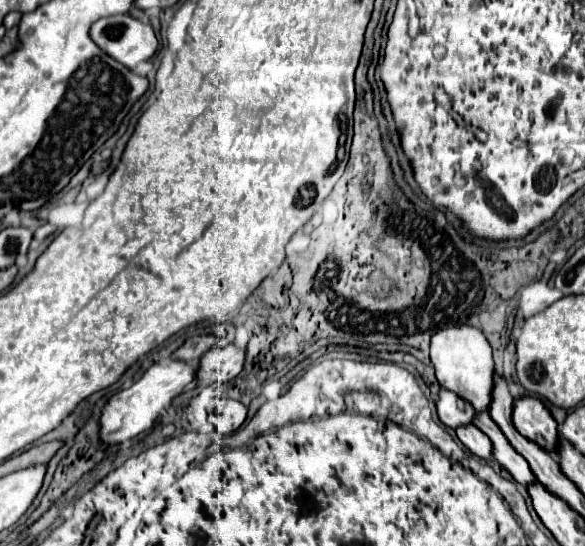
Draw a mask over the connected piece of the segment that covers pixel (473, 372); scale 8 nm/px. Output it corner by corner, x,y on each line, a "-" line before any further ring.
468,325
440,329
430,341
430,359
442,389
466,399
478,413
490,411
490,397
494,391
494,361
490,343
482,331

